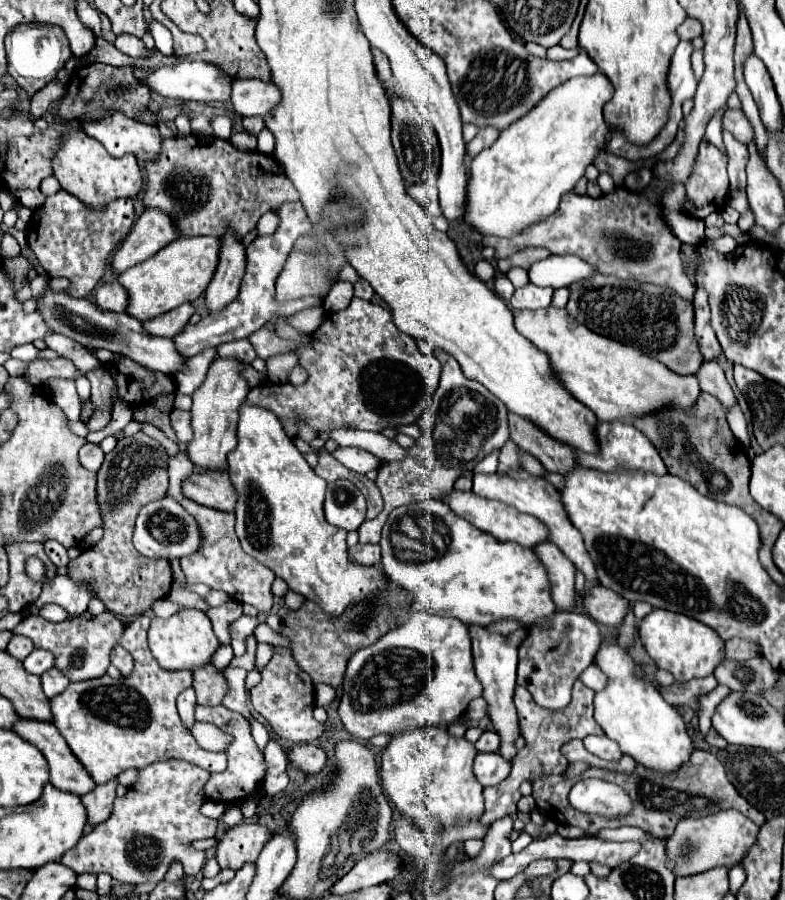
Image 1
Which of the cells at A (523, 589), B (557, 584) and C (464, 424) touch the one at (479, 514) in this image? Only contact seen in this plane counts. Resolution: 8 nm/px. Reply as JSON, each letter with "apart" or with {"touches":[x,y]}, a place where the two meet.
{"A":{"touches":[483,530]},"B":{"touches":[539,543]},"C":{"touches":[445,492]}}

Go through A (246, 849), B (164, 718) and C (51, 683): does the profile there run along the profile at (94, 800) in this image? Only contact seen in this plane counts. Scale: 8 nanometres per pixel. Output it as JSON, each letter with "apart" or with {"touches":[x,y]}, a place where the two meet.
{"A":"apart","B":{"touches":[107,780]},"C":"apart"}

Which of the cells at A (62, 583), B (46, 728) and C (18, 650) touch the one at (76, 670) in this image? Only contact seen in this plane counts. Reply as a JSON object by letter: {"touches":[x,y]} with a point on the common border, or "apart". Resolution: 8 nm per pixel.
{"A":{"touches":[77,616]},"B":"apart","C":{"touches":[27,637]}}

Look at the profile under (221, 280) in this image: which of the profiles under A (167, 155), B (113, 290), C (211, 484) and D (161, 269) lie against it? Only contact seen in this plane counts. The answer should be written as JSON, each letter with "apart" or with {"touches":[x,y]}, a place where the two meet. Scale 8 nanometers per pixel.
{"A":{"touches":[232,235]},"B":"apart","C":"apart","D":{"touches":[217,266]}}

